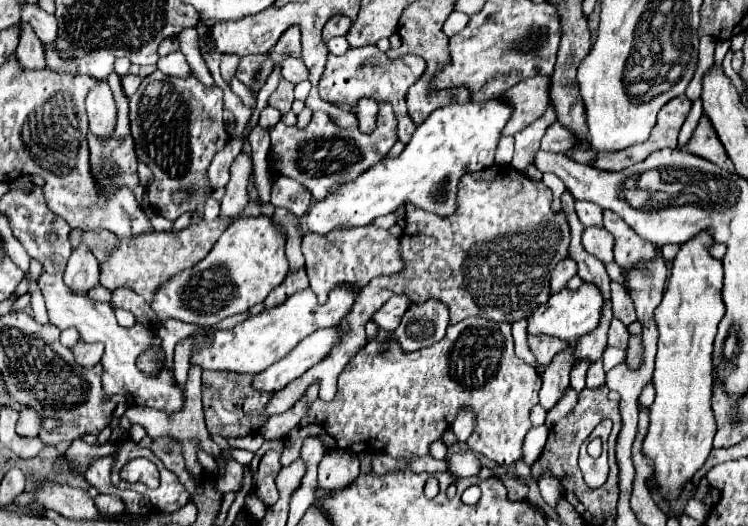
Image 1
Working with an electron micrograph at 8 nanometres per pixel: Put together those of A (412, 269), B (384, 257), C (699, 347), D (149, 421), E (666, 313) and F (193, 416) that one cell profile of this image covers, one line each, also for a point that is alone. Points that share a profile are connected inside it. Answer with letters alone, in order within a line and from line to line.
A
B
C E
D F

